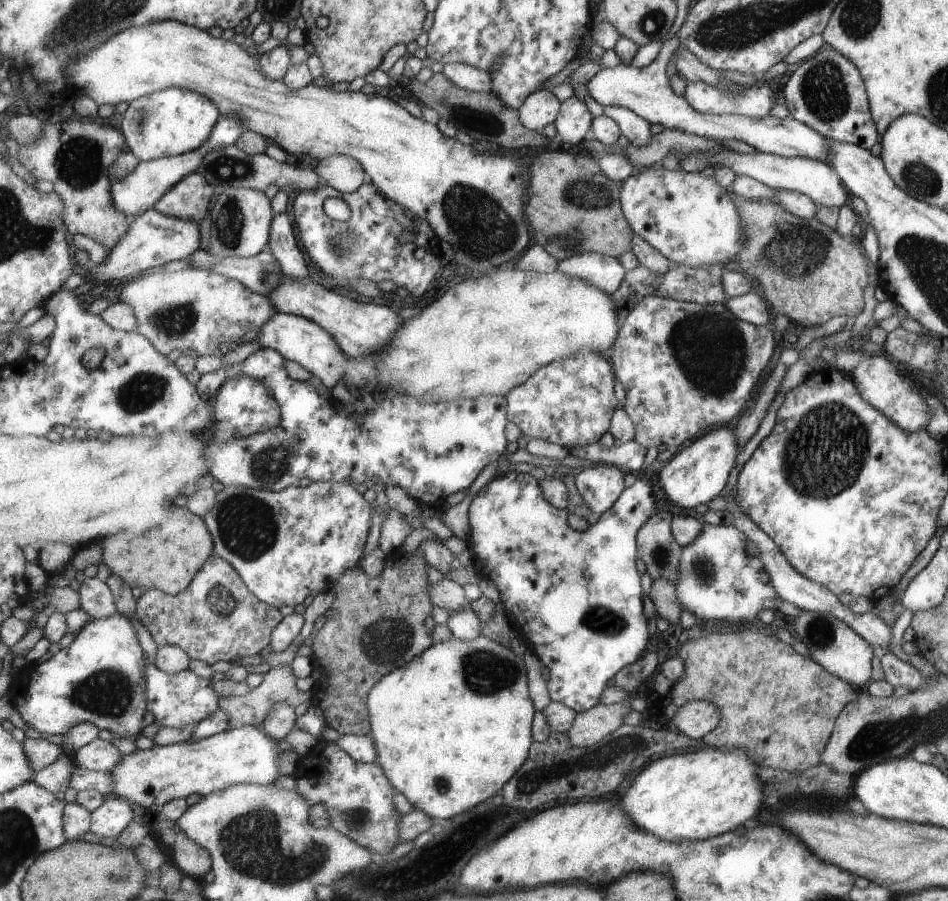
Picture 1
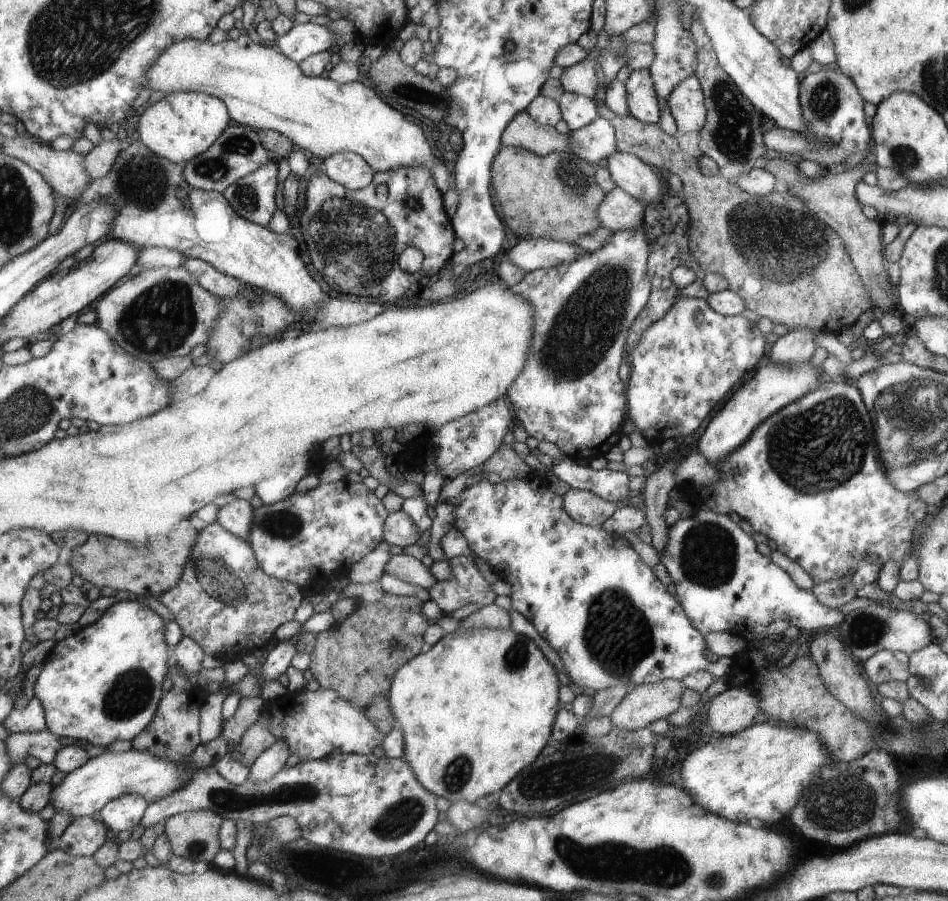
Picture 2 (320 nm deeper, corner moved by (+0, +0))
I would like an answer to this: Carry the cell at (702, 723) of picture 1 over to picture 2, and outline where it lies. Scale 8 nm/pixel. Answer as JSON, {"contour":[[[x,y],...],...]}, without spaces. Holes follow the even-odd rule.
{"contour":[[[727,687],[711,698],[707,712],[708,730],[728,735],[747,728],[760,716],[760,703],[756,695],[741,687]]]}

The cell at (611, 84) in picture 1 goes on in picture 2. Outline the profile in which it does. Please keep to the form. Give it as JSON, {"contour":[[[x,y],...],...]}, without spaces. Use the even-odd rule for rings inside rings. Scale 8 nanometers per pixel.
{"contour":[[[590,57],[578,60],[574,65],[562,69],[563,72],[559,76],[564,91],[583,95],[593,98],[598,88],[596,73],[593,70],[594,66]]]}

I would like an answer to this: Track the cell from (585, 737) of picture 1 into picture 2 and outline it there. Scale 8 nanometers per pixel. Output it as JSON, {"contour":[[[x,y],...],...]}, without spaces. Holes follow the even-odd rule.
{"contour":[[[661,679],[633,686],[610,714],[612,726],[634,731],[647,727],[659,718],[666,718],[680,707],[684,688],[684,684],[677,679]]]}

